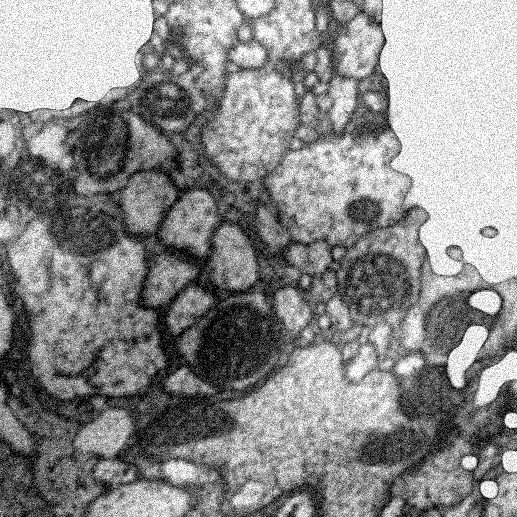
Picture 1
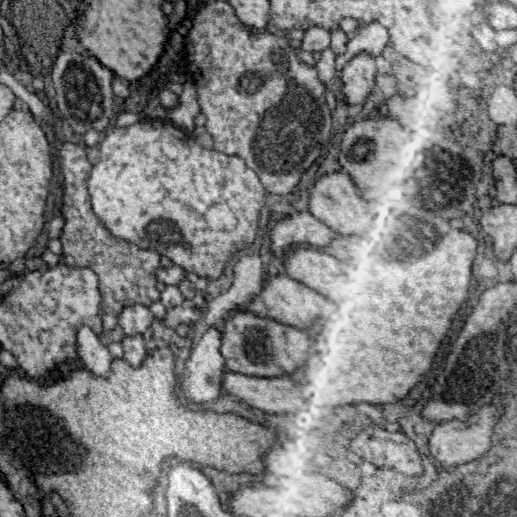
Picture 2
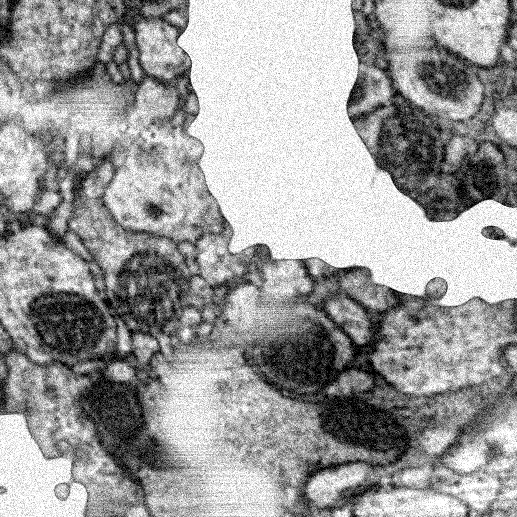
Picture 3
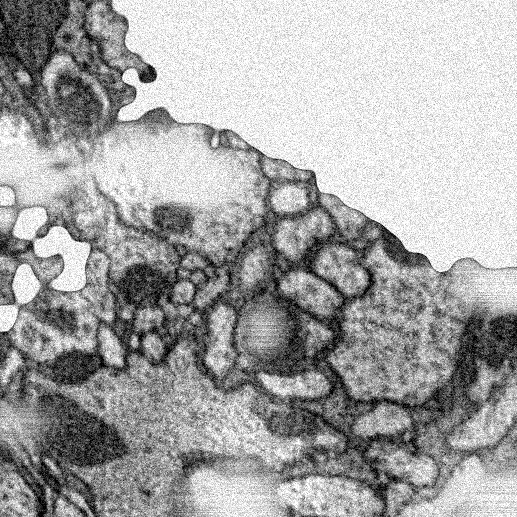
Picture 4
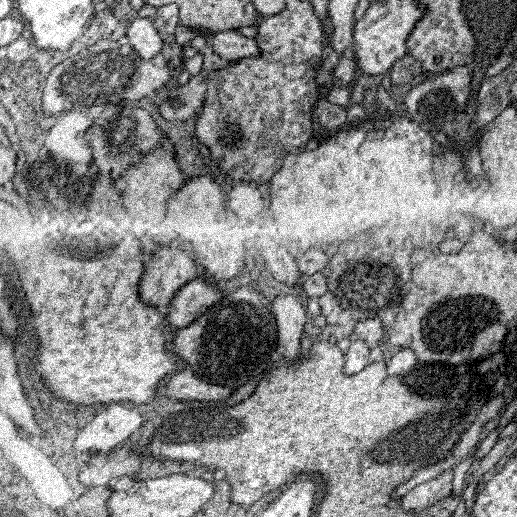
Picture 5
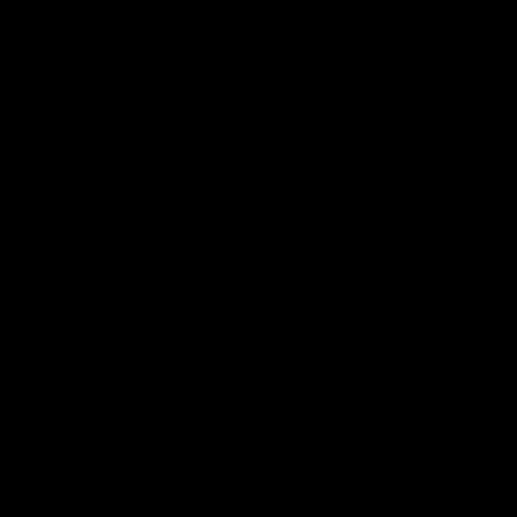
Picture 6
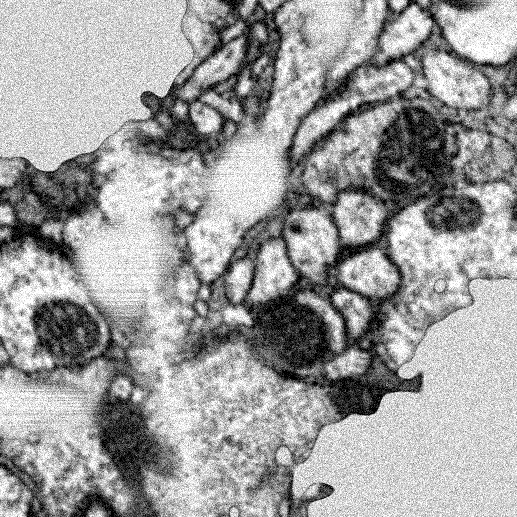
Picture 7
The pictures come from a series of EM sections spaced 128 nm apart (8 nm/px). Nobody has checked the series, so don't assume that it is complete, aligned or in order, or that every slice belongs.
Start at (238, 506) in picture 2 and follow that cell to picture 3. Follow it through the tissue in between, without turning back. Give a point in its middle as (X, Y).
(391, 508)

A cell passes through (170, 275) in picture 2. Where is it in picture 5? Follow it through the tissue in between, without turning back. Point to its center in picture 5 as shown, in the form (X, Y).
(313, 262)

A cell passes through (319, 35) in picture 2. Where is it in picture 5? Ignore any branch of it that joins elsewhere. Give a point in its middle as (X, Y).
(228, 45)

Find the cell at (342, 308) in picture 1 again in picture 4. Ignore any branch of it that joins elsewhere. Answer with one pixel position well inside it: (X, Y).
(184, 290)

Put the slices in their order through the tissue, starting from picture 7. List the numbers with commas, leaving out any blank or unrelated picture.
7, 3, 1, 5, 4, 2

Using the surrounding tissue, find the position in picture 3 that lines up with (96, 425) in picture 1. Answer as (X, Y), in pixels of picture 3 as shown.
(429, 428)

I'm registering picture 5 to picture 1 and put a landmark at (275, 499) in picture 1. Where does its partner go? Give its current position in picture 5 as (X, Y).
(265, 501)

